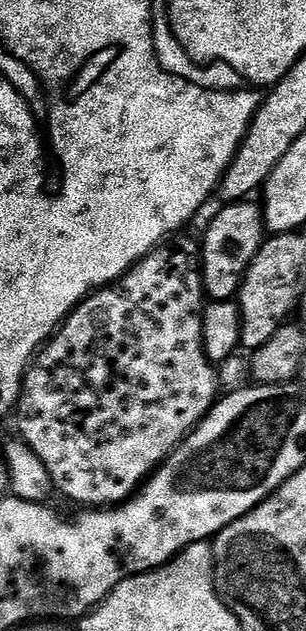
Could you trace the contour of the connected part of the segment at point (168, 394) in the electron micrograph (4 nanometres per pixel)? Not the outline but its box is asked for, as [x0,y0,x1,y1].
[16,249,220,509]

